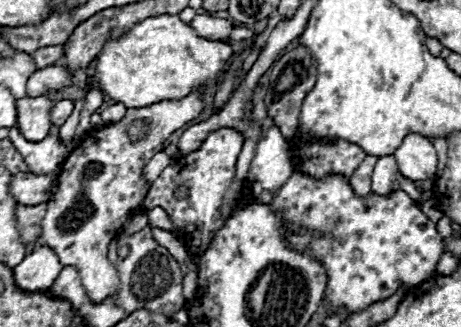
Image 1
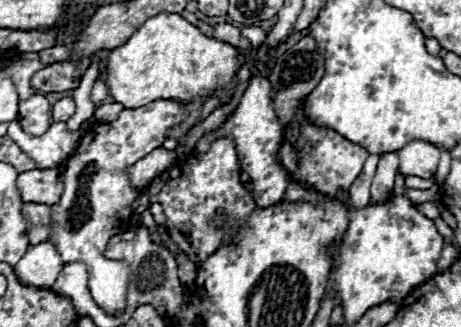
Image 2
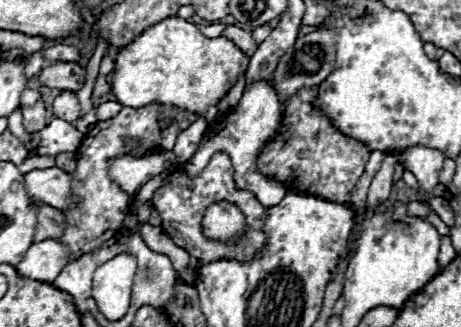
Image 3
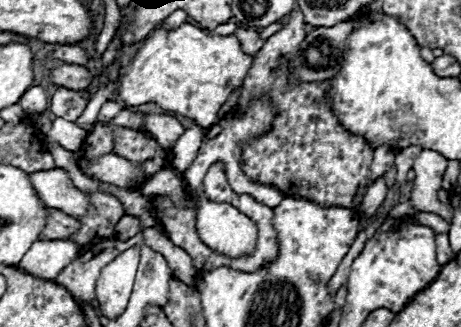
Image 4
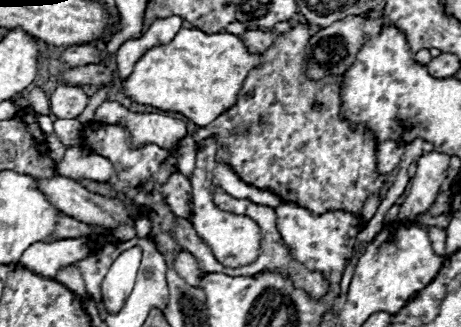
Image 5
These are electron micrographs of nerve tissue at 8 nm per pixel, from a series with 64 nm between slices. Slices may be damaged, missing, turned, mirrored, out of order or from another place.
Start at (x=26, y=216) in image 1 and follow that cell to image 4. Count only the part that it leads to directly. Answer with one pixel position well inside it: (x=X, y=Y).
(x=60, y=226)

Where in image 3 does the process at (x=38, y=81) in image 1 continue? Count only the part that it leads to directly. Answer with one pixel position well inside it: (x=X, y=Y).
(x=61, y=76)

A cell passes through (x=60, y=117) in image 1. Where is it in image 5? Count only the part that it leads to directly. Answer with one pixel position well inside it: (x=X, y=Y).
(x=69, y=101)

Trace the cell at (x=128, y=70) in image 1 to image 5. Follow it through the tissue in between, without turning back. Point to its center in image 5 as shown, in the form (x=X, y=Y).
(x=200, y=75)

